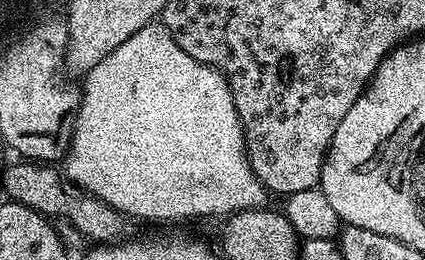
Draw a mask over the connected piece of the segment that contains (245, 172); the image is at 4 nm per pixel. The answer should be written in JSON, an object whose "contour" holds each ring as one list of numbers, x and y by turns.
{"contour":[[154,23,135,31,127,43,119,43,107,59,103,59,83,78,81,89,81,107,77,111,77,119,73,122,73,141,69,152,64,158,64,176,74,185,97,197,103,203,115,207,126,218,138,217,141,221,185,221,188,217,217,217,224,218,230,213,238,213,244,209,259,209,266,204,267,190,265,184,251,171,247,151,245,150,245,132,241,126,239,115,235,111,233,96,225,76,211,65,199,63,199,59,191,59,175,39,171,39,171,31,163,23]]}

